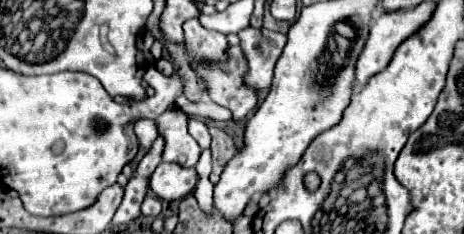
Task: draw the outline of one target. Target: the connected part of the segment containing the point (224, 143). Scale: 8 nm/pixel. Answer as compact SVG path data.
M209 128L211 132L211 158L213 158L213 170L211 170L211 182L217 184L223 166L227 160L237 152L233 140L229 134L225 134L221 128Z

